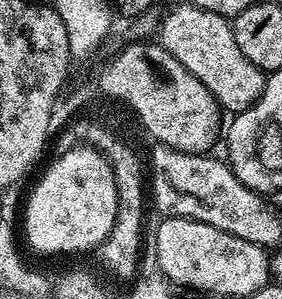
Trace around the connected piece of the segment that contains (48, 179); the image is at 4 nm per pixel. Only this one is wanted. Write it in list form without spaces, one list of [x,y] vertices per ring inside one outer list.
[[[73,148],[56,158],[25,204],[25,236],[35,251],[49,256],[96,249],[107,238],[117,213],[113,171],[104,156],[93,148]]]

